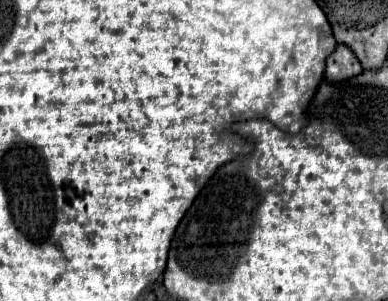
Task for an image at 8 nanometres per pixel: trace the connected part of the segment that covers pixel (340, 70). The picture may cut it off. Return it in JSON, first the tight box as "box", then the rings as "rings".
{"box":[325,45,363,81],"rings":[[[337,45],[335,51],[327,57],[325,77],[329,81],[343,81],[343,79],[359,75],[361,71],[363,71],[361,63],[355,59],[353,51],[349,51],[349,47],[345,45]]]}

